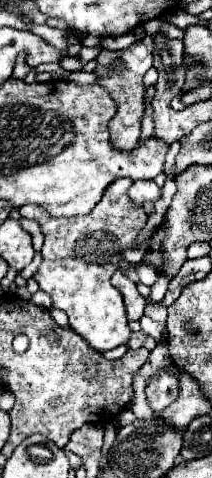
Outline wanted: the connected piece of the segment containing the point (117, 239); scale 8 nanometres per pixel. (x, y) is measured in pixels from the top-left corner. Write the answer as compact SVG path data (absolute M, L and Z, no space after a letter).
M129 178L109 184L101 202L87 216L53 218L37 204L19 208L23 218L37 220L45 236L41 250L43 262L33 278L37 280L39 288L51 296L53 306L65 310L69 316L69 326L97 352L123 346L131 336L121 294L109 282L121 260L121 250L131 248L139 230L147 222L143 206L133 204L127 196L131 184L133 180Z

